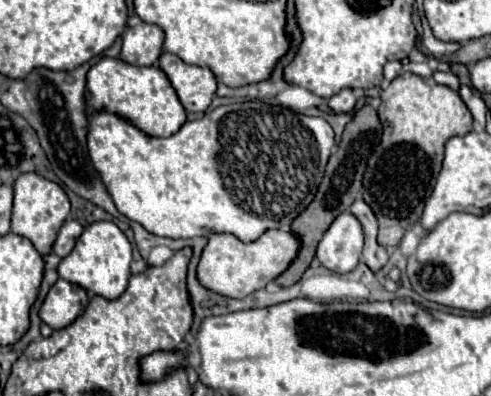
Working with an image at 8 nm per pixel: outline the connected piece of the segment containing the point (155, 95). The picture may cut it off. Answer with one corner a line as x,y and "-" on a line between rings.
102,58
86,76
86,104
94,112
110,112
148,136
172,136
186,122
186,112
166,74
156,66
130,66
120,58

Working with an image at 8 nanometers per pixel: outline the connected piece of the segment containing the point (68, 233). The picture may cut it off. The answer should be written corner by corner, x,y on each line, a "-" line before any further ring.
68,218
68,220
64,222
64,226
60,228
60,232
58,232
58,238
56,238
56,244
54,244
54,252
56,252
60,258
68,256
68,254
72,252
74,244
76,244
76,240
80,238
82,232
84,232
84,228
82,228
76,220

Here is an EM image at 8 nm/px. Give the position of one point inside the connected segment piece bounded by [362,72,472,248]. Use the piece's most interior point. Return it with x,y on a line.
418,116

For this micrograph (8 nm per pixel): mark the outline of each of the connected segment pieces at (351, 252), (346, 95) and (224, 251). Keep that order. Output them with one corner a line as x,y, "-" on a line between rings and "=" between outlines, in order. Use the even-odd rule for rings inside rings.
346,212
334,220
334,226
330,226
318,242
316,258
324,268
346,274
358,266
362,246
362,224
358,222
358,218
354,218
354,214
=
342,90
336,96
332,96
328,100
328,106
332,108
332,112
342,114
342,112
350,112
356,106
356,96
352,90
=
266,230
258,242
240,242
232,234
210,234
208,242
202,250
196,278
208,290
228,298
246,298
254,290
264,288
268,282
278,278
286,266
296,258
300,248
298,238
292,232
280,230

